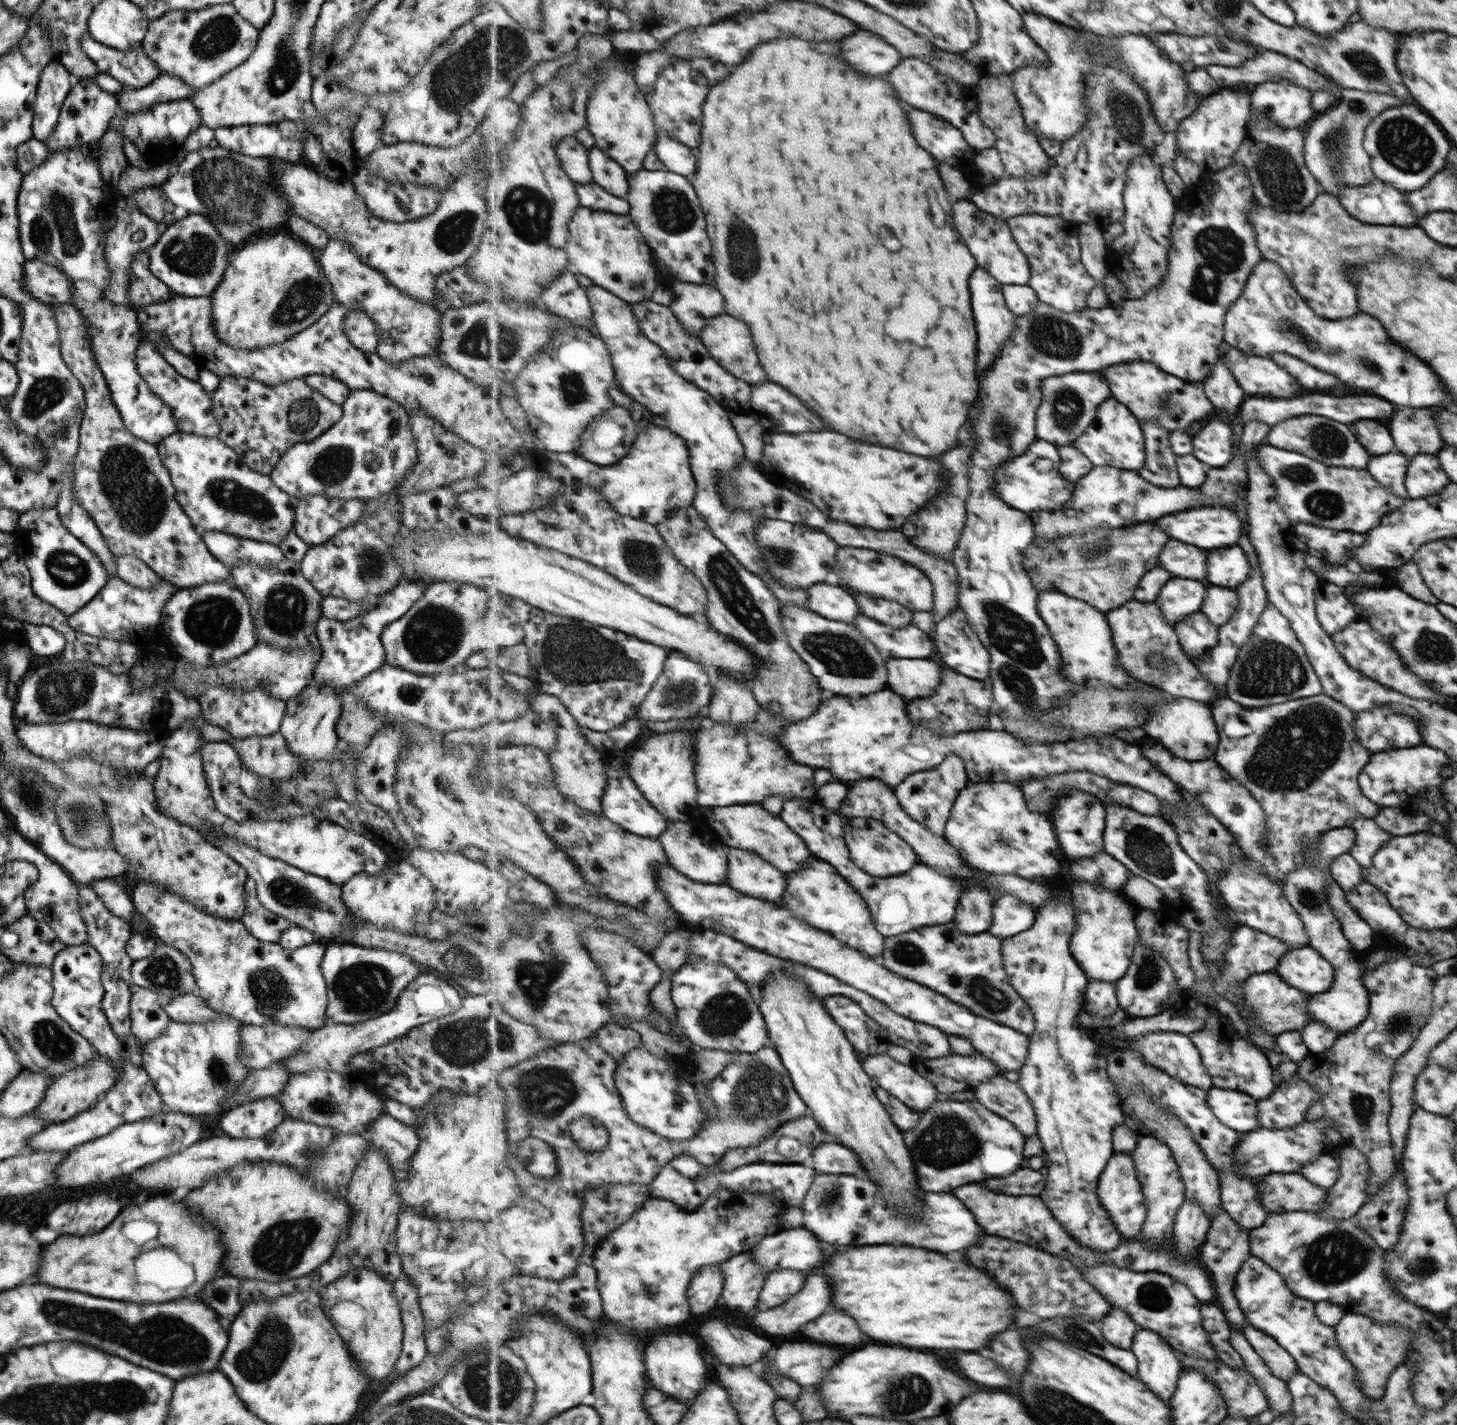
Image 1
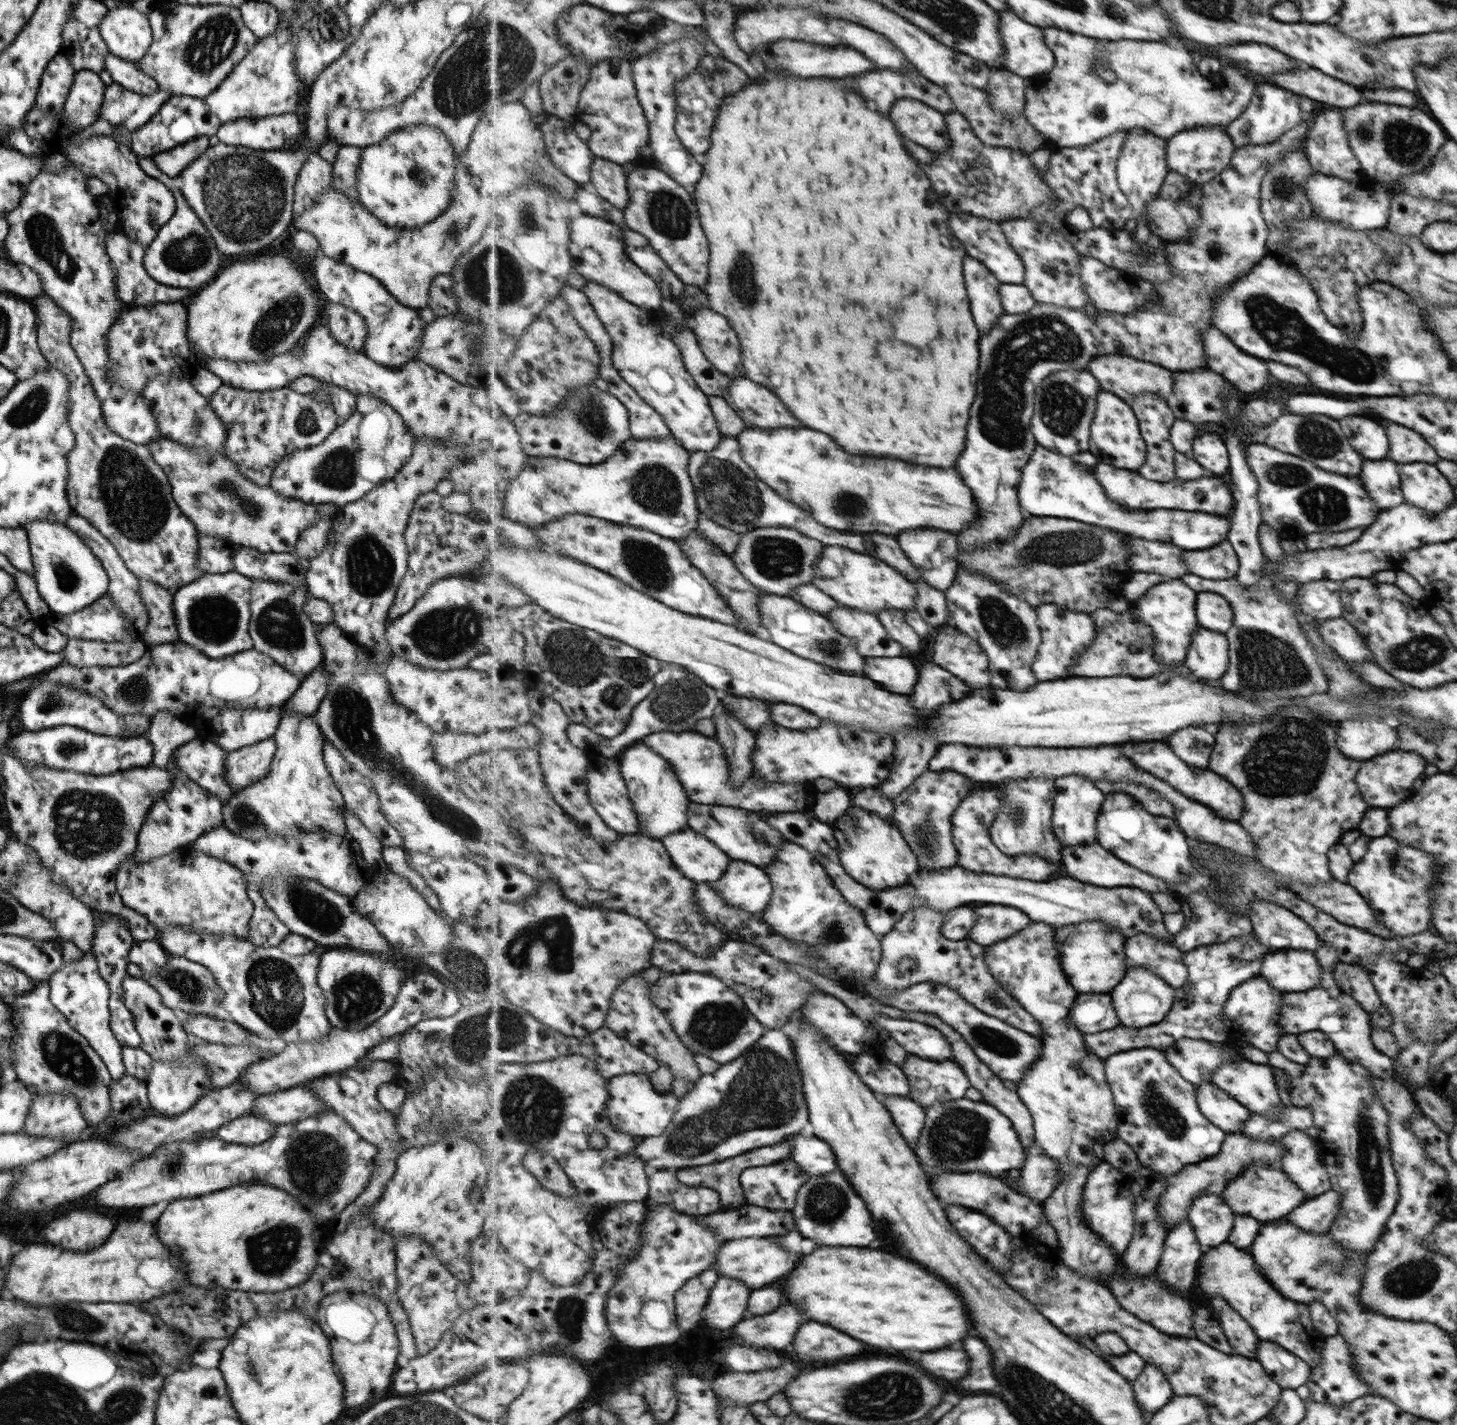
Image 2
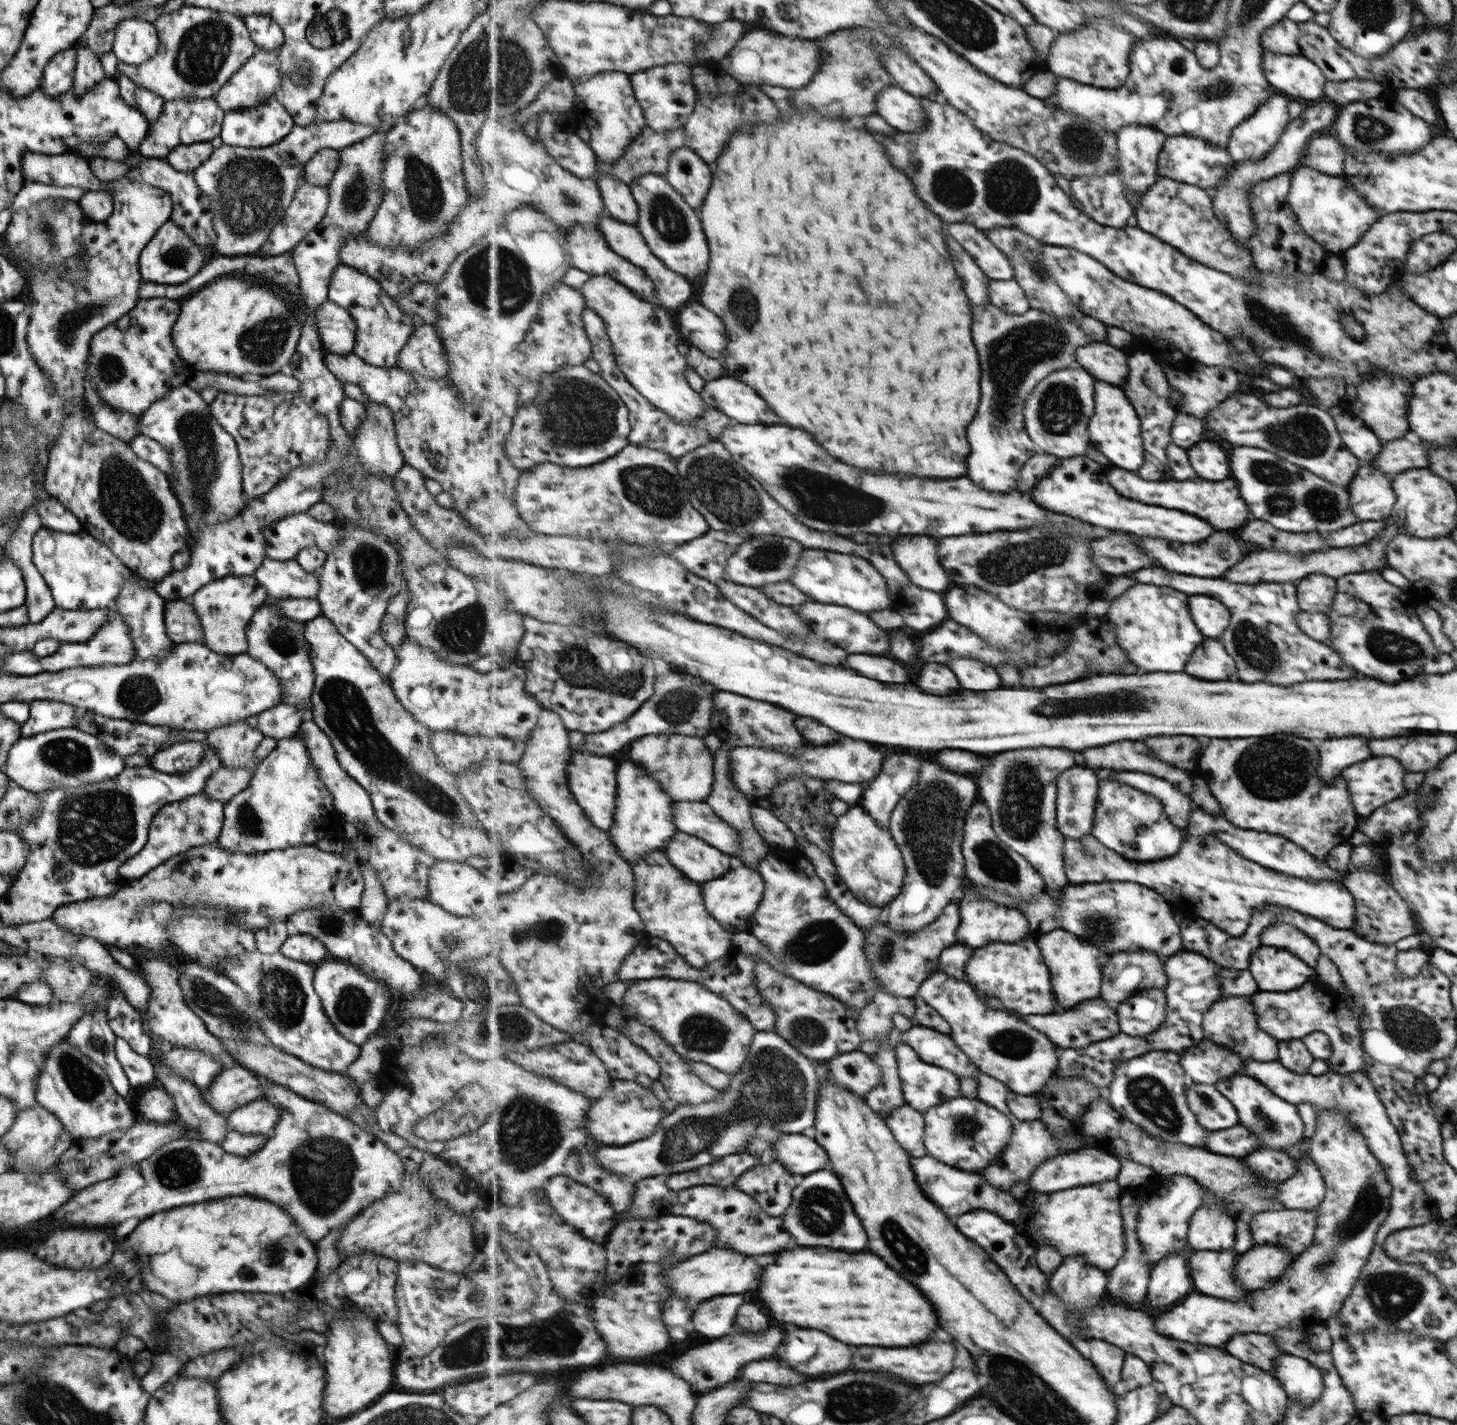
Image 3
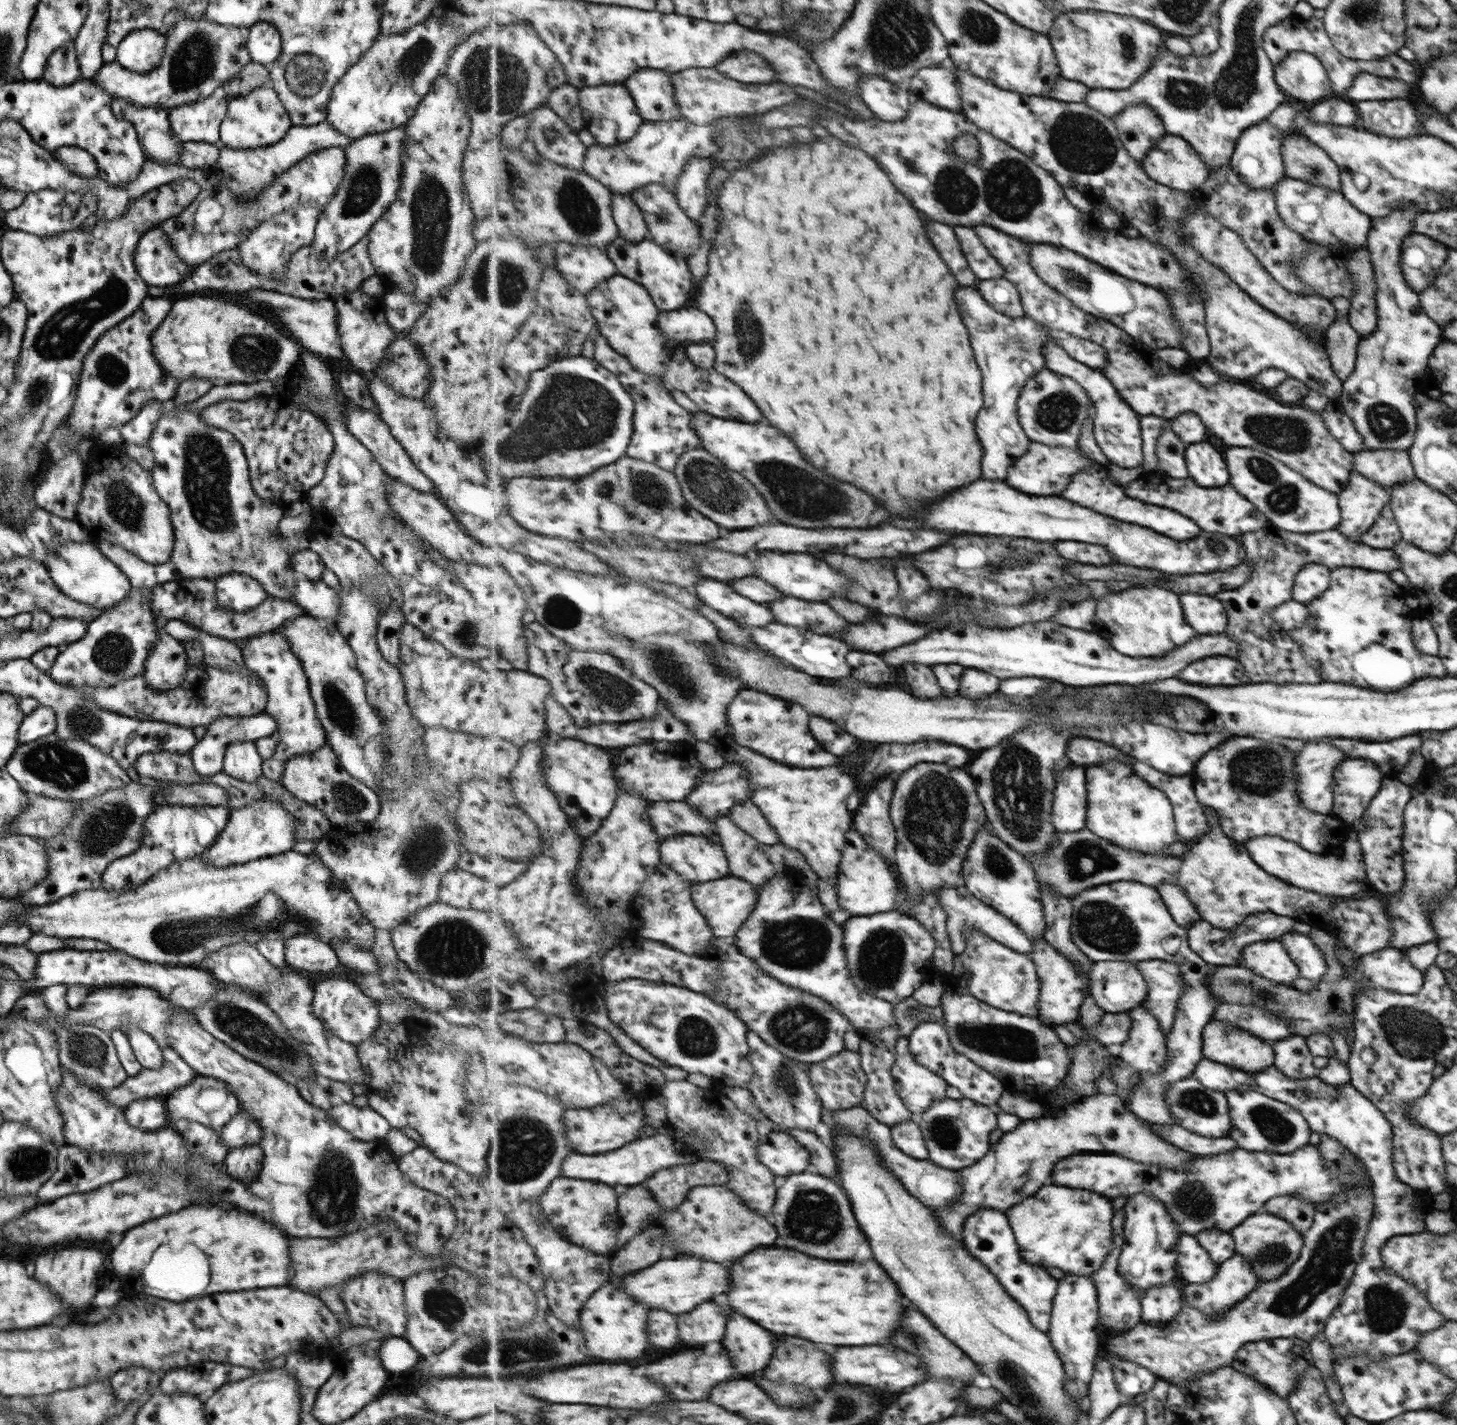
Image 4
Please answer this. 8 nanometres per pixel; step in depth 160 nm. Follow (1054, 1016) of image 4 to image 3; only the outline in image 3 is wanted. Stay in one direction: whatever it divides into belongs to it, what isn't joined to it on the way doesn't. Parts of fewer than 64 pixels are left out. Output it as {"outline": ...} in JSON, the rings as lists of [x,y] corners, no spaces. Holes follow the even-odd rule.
{"outline":[[[1062,929],[1053,930],[1038,936],[1041,955],[1052,974],[1052,985],[1060,1011],[1074,1008],[1081,1002],[1095,999],[1101,994],[1105,965],[1111,962],[1113,955],[1107,955],[1097,946],[1081,940],[1076,934]]]}

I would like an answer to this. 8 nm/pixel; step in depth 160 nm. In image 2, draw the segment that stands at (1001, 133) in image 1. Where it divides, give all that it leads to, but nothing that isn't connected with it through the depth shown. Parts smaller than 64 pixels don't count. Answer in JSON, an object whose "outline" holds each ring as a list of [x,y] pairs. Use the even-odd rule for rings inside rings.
{"outline":[[[992,69],[988,95],[997,112],[1004,115],[1022,116],[1026,110],[1029,90],[1027,79],[1009,69]]]}

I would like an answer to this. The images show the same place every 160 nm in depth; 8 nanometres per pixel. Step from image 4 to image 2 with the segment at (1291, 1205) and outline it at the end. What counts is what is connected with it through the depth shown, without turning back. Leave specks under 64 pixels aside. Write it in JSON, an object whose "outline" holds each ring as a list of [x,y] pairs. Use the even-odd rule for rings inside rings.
{"outline":[[[1298,1130],[1285,1133],[1278,1139],[1284,1153],[1281,1169],[1301,1189],[1305,1200],[1329,1190],[1329,1176],[1320,1160],[1315,1139]]]}

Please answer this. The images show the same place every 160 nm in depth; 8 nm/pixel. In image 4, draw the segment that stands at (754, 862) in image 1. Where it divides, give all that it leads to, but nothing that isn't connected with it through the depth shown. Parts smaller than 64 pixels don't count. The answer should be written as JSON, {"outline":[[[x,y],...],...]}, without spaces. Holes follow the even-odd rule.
{"outline":[[[733,874],[729,877],[705,883],[694,883],[692,898],[697,909],[709,920],[709,925],[717,937],[734,937],[752,917],[758,904],[758,892],[753,884]]]}

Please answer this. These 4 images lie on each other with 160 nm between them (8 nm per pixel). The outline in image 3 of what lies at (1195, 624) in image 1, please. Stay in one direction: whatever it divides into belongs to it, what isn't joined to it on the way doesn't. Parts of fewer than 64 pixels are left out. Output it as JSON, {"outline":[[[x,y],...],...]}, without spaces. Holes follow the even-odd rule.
{"outline":[[[1203,638],[1185,664],[1185,674],[1205,680],[1235,680],[1236,666],[1217,638]]]}

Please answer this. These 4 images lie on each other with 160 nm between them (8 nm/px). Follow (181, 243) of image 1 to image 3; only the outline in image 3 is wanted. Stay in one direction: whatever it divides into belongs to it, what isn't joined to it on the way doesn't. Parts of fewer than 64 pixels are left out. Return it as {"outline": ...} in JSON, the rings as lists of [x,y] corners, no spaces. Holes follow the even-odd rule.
{"outline":[[[173,218],[164,222],[141,249],[138,271],[145,282],[181,284],[189,280],[214,254],[207,246],[197,246],[172,220]]]}

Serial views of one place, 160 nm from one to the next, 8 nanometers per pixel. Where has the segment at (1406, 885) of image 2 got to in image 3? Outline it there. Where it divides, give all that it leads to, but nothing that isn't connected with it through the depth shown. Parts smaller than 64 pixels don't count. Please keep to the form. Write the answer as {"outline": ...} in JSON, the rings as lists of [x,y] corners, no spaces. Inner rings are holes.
{"outline":[[[1356,831],[1347,842],[1350,845],[1366,844],[1373,851],[1375,860],[1375,863],[1368,868],[1350,868],[1349,873],[1341,879],[1340,883],[1353,896],[1353,901],[1356,903],[1357,922],[1353,922],[1353,928],[1350,930],[1359,934],[1361,938],[1367,939],[1368,942],[1381,945],[1394,945],[1409,934],[1417,934],[1420,928],[1411,908],[1391,887],[1391,877],[1387,873],[1388,865],[1382,841],[1375,842]]]}

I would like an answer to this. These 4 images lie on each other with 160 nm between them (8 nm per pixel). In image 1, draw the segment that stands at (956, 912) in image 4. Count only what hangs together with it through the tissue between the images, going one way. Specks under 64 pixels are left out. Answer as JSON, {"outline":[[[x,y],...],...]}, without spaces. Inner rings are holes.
{"outline":[[[1005,895],[997,900],[993,908],[993,924],[989,932],[1003,939],[1021,934],[1033,928],[1037,910],[1029,903]]]}

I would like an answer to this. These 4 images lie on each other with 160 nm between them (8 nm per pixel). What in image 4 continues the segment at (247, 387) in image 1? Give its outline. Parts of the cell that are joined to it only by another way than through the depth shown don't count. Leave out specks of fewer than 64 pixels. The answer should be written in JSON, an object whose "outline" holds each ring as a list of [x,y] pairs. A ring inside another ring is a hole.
{"outline":[[[273,395],[245,401],[225,399],[203,408],[200,418],[211,427],[229,432],[241,444],[250,487],[259,498],[268,501],[272,506],[304,499],[306,492],[323,479],[327,460],[333,451],[333,436],[323,420],[297,407],[295,402],[283,401],[280,396]]]}

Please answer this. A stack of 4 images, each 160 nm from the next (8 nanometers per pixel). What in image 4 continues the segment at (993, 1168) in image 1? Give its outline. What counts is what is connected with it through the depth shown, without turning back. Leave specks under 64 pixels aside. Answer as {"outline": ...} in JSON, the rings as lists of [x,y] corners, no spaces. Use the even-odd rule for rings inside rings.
{"outline":[[[945,1097],[918,1115],[930,1160],[945,1169],[961,1171],[974,1166],[992,1149],[991,1132],[997,1128],[997,1109],[969,1098]]]}

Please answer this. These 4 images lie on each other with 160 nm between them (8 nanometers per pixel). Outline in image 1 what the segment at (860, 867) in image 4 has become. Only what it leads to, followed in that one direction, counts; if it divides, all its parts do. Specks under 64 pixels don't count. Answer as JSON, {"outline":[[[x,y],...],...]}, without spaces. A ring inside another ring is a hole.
{"outline":[[[845,818],[844,837],[853,862],[875,877],[895,877],[909,872],[918,862],[916,850],[884,822],[874,818]]]}

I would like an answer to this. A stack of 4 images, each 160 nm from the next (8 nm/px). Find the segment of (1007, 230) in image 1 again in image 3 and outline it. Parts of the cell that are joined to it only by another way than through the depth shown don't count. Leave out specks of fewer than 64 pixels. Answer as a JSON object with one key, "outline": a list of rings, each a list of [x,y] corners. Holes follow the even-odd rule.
{"outline":[[[954,222],[949,224],[949,232],[967,248],[989,278],[1002,281],[1015,278],[1012,262],[995,246],[986,230],[981,230],[974,224]]]}

